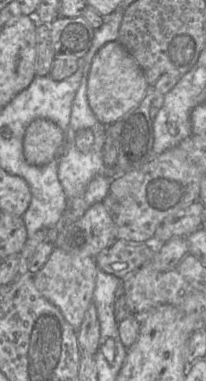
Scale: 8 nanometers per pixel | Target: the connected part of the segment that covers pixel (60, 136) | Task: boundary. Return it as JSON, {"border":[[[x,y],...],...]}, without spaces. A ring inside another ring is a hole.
{"border":[[[48,119],[33,120],[25,131],[23,152],[28,164],[44,166],[59,159],[66,132]]]}

